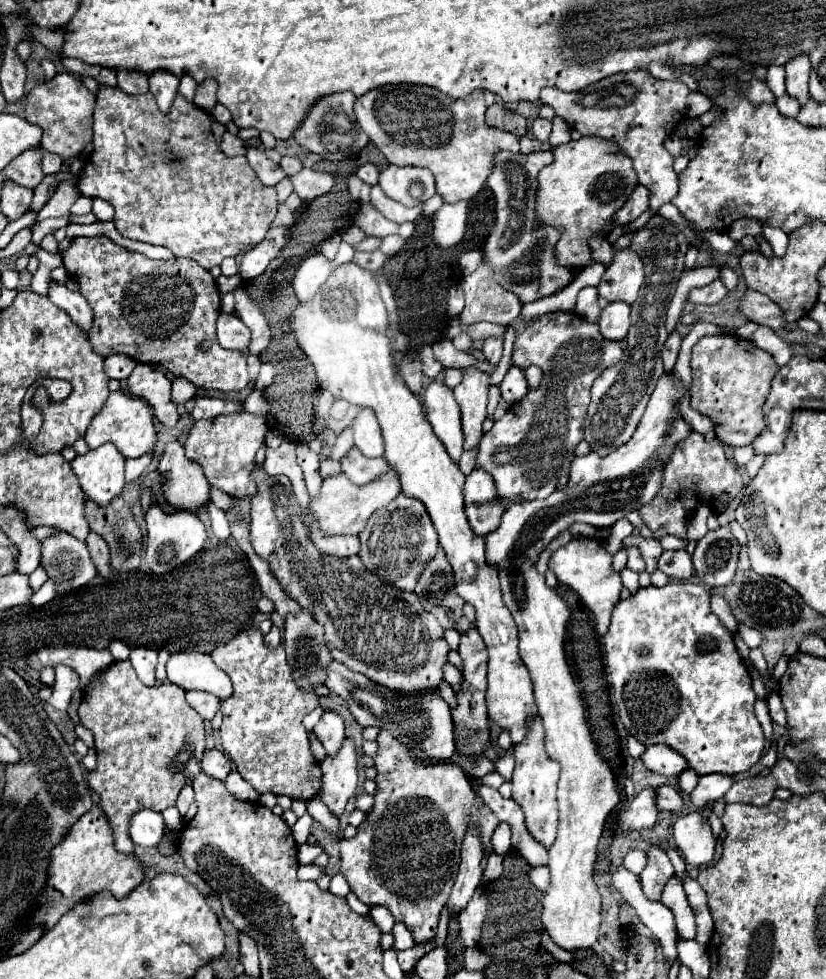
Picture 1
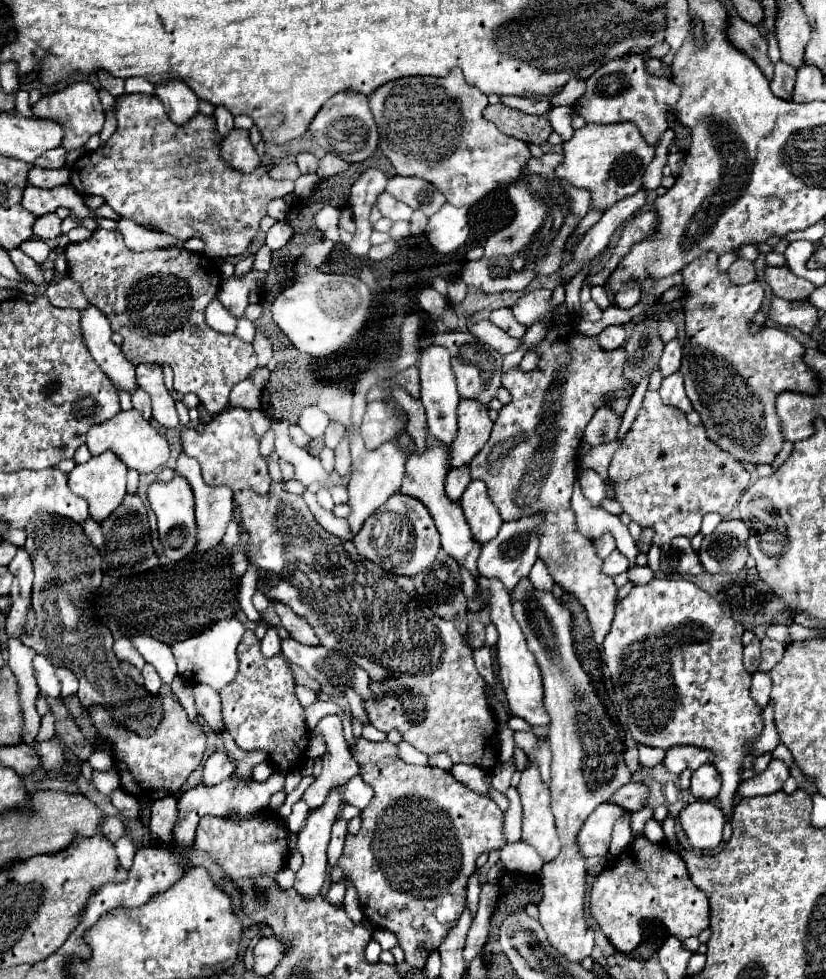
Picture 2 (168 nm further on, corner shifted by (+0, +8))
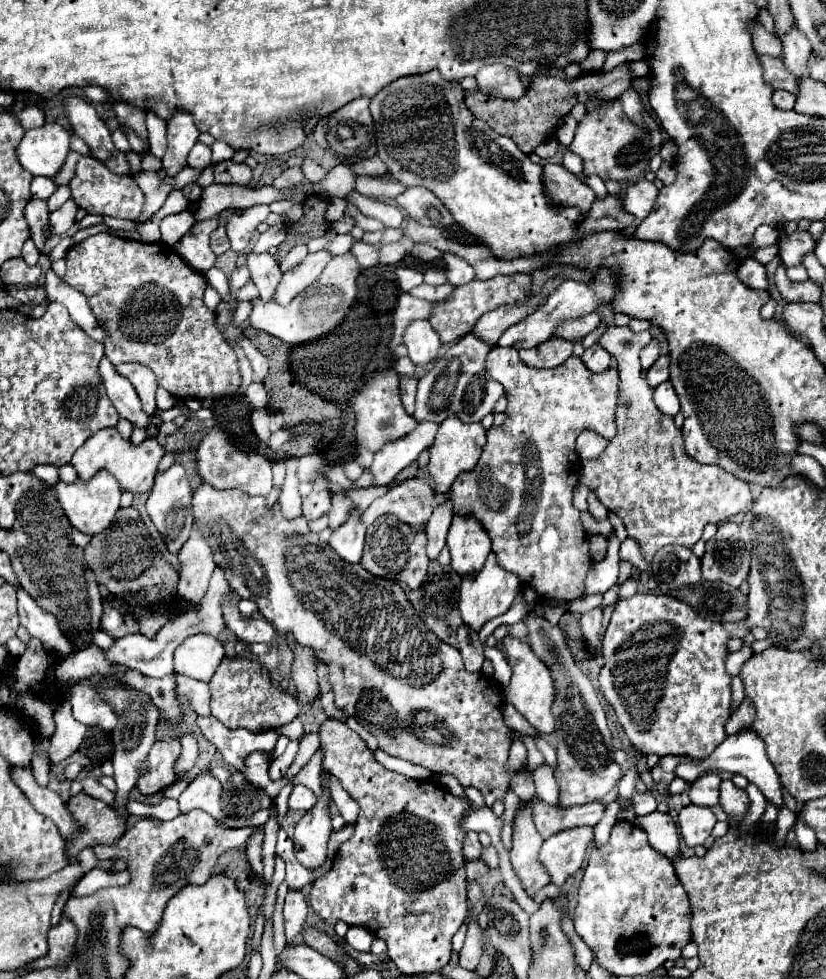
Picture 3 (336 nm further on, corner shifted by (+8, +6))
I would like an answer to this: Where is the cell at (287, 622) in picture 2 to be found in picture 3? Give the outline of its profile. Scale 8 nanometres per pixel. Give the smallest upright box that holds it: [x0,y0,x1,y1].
[289,639,319,703]

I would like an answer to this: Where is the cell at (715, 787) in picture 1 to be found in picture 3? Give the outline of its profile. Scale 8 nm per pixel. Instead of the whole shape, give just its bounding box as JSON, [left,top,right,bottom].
[689,773,721,807]

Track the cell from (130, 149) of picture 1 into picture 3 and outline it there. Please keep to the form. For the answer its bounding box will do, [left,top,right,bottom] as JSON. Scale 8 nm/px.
[69,161,143,219]

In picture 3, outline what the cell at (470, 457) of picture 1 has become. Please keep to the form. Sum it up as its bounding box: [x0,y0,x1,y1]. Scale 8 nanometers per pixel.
[425,503,451,561]

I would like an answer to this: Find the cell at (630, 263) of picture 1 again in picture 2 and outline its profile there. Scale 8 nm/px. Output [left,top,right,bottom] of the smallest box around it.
[613,279,641,309]

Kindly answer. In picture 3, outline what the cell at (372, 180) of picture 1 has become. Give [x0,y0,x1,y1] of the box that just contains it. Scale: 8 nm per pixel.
[275,251,331,305]

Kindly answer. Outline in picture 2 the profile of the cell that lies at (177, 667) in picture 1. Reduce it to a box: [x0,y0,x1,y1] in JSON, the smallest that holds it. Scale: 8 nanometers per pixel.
[171,617,245,691]

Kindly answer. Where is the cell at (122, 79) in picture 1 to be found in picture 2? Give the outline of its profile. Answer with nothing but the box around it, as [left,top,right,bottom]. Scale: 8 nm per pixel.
[125,77,153,95]

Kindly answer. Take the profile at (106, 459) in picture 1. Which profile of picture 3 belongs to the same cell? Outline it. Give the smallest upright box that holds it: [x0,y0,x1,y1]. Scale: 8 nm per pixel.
[55,471,121,535]

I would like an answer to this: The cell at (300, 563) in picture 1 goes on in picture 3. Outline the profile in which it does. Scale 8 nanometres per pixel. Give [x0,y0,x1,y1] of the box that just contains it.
[193,483,517,807]

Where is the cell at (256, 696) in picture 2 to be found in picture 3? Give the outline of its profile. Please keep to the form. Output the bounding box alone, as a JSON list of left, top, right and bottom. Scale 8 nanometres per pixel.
[209,657,299,733]

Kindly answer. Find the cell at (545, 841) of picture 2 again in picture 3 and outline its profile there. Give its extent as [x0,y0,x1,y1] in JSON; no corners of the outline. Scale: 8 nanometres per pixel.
[511,803,549,897]

